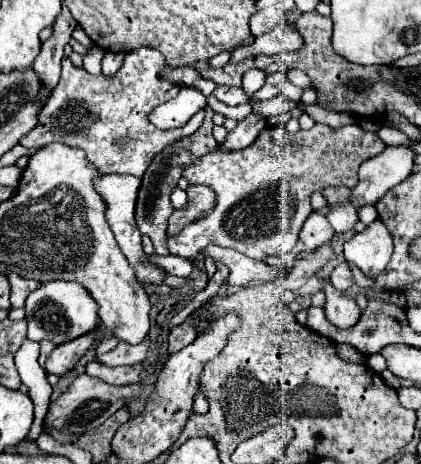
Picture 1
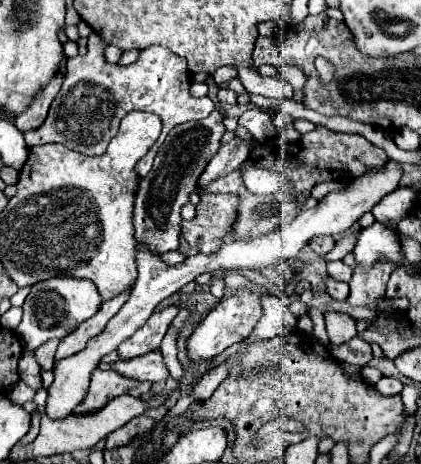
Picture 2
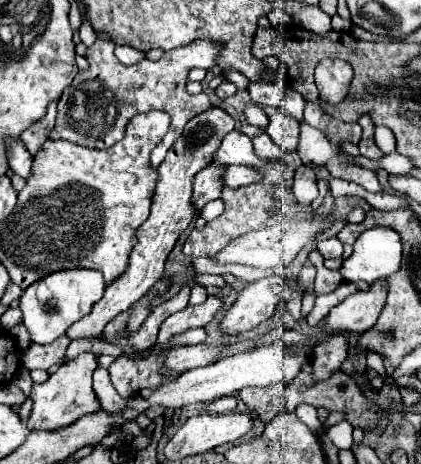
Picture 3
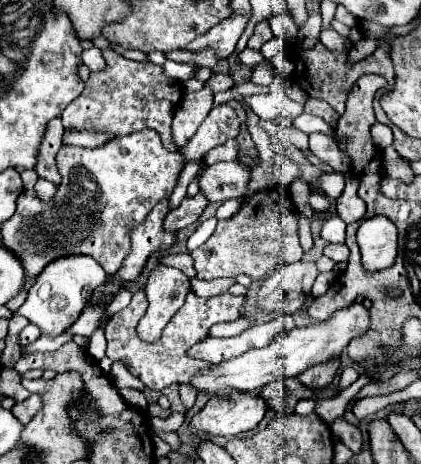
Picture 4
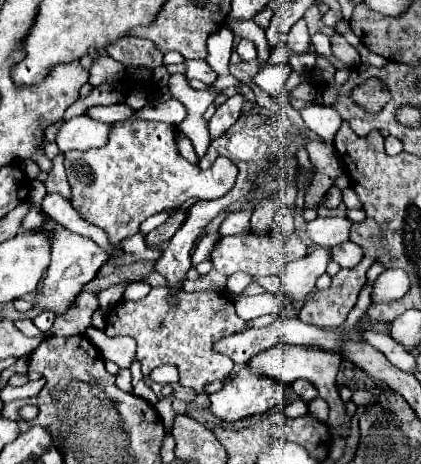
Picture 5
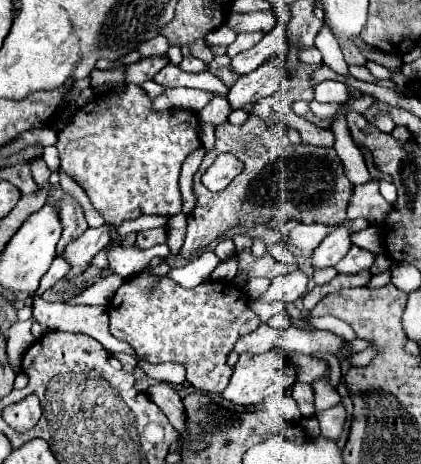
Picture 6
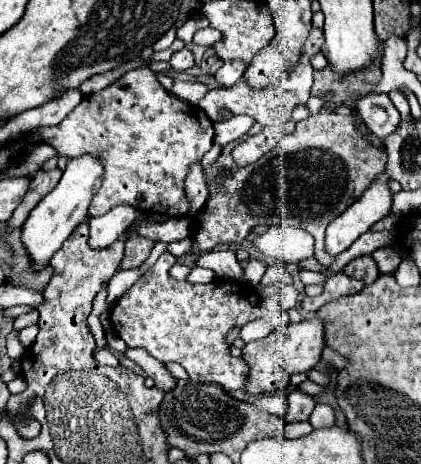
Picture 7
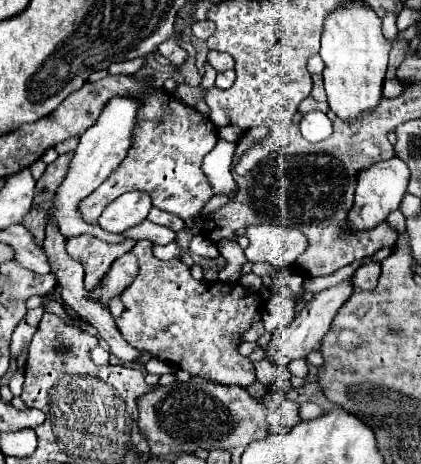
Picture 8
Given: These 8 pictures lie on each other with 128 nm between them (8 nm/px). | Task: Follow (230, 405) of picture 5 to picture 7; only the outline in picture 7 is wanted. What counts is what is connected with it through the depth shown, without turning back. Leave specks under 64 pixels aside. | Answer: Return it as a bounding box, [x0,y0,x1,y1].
[242,318,324,396]

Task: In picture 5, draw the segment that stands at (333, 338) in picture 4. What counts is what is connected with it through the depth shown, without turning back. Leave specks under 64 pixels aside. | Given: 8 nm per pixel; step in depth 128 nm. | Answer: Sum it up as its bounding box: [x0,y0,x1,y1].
[248,344,350,438]

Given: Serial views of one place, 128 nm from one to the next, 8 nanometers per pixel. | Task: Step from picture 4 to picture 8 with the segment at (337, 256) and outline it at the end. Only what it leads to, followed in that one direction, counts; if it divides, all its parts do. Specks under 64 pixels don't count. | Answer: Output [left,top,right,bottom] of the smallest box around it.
[352,262,380,290]

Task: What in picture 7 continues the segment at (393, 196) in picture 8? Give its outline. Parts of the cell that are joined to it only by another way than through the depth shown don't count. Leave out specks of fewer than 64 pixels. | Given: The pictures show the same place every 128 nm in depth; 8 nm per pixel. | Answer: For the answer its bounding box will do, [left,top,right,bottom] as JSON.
[326,172,392,256]

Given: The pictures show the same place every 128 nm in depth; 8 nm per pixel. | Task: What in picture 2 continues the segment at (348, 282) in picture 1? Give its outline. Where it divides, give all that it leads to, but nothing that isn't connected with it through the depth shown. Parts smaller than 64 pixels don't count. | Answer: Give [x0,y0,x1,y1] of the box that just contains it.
[328,262,353,282]

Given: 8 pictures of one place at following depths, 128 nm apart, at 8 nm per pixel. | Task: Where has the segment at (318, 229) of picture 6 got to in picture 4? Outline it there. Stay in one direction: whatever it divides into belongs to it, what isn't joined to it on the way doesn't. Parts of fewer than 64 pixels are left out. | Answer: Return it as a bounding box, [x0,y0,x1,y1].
[320,216,346,242]

